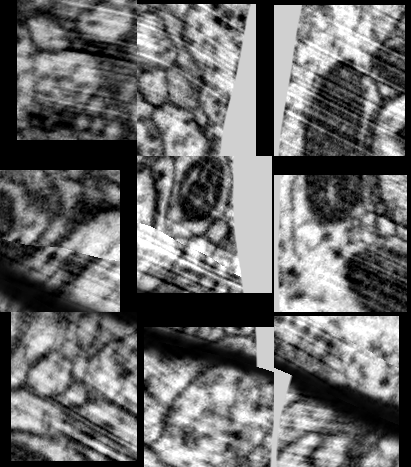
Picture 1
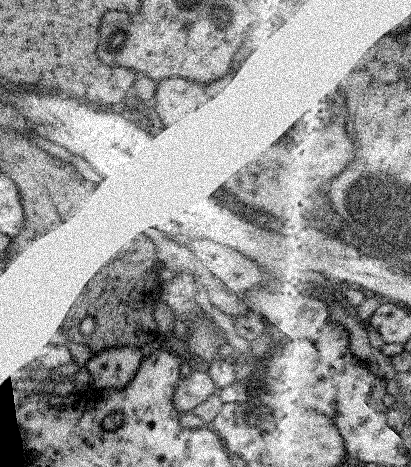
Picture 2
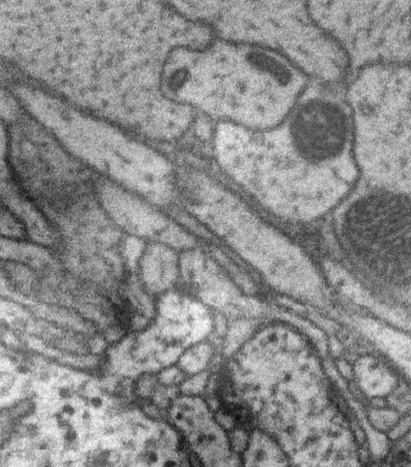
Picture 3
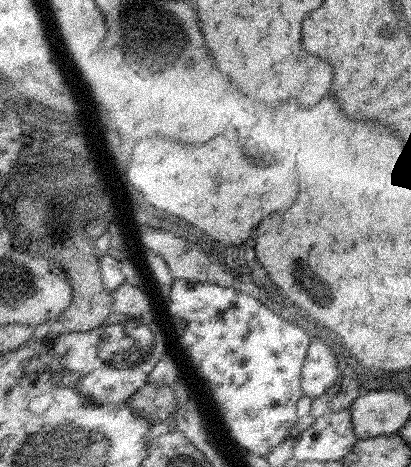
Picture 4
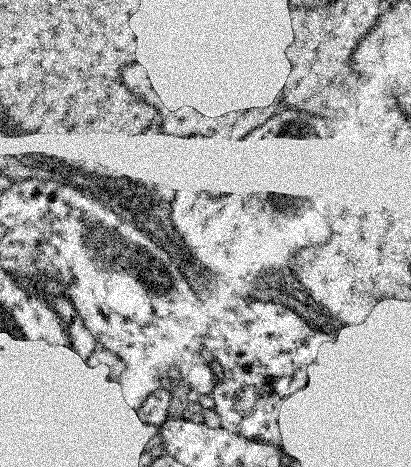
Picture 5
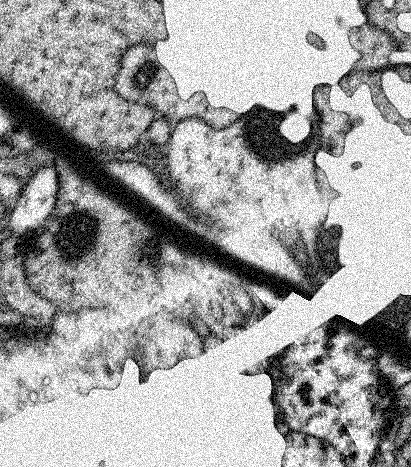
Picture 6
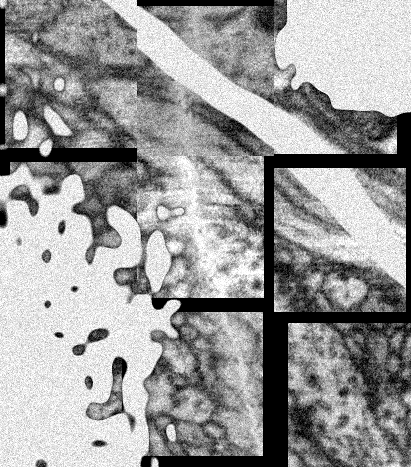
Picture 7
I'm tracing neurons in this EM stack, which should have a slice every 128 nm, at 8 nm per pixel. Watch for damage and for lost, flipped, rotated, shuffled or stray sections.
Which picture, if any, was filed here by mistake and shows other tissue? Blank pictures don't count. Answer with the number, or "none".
1

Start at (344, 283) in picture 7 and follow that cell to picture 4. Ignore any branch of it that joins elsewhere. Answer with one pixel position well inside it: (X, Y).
(320, 371)

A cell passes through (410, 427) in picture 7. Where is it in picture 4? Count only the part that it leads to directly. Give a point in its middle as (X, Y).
(330, 438)

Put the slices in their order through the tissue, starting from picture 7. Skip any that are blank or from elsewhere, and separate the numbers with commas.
7, 3, 2, 6, 4, 5

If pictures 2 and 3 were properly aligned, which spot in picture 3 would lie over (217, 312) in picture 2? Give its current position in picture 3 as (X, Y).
(186, 306)

